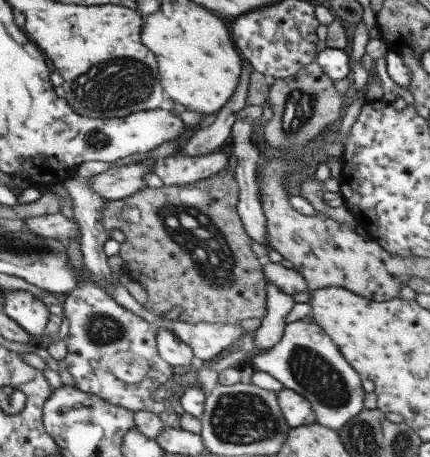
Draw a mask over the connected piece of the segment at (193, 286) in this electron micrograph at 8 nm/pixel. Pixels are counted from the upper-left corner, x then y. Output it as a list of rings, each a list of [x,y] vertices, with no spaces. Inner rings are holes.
[[[222,169],[214,176],[206,180],[197,181],[194,184],[173,185],[161,187],[144,187],[138,193],[121,200],[112,200],[106,209],[102,211],[102,223],[108,233],[116,233],[116,230],[121,230],[127,239],[120,245],[120,256],[126,264],[126,270],[131,274],[131,277],[136,281],[141,282],[146,290],[148,290],[149,302],[152,303],[152,309],[158,313],[170,313],[172,309],[180,311],[178,319],[186,322],[208,322],[208,323],[223,323],[223,324],[238,324],[244,319],[252,319],[257,317],[263,319],[267,316],[267,299],[268,299],[268,283],[266,281],[263,267],[265,260],[256,257],[256,253],[252,251],[252,238],[248,233],[247,228],[243,225],[241,216],[239,215],[239,201],[241,189],[238,185],[237,177],[232,176],[230,171]]]

